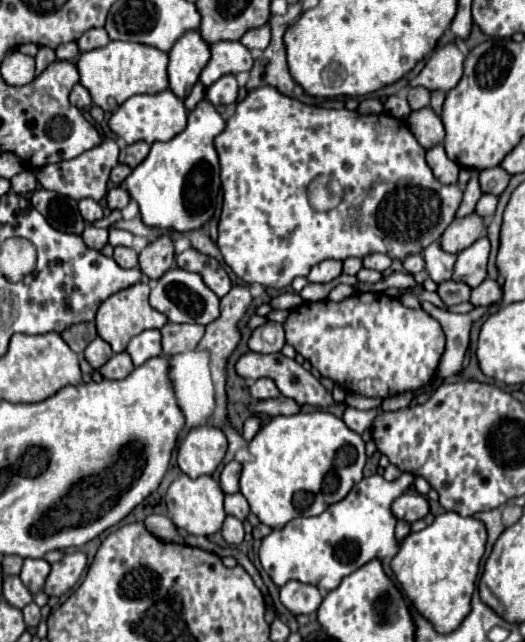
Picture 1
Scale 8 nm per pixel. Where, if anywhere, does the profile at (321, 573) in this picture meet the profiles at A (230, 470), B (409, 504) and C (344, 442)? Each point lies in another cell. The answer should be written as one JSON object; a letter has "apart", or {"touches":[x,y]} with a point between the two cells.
{"A":"apart","B":{"touches":[392,502]},"C":{"touches":[323,511]}}

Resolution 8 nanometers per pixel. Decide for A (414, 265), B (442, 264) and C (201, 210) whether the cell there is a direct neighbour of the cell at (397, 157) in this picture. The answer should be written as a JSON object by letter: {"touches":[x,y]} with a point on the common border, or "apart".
{"A":{"touches":[410,254]},"B":{"touches":[429,244]},"C":{"touches":[217,153]}}

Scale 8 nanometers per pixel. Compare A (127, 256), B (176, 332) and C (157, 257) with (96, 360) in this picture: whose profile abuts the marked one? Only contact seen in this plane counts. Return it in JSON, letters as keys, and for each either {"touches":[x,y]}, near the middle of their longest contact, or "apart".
{"A":"apart","B":"apart","C":"apart"}

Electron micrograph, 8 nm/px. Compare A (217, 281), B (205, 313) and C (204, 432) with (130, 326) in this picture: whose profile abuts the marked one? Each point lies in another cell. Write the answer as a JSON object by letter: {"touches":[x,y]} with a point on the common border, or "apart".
{"A":"apart","B":{"touches":[155,308]},"C":"apart"}

